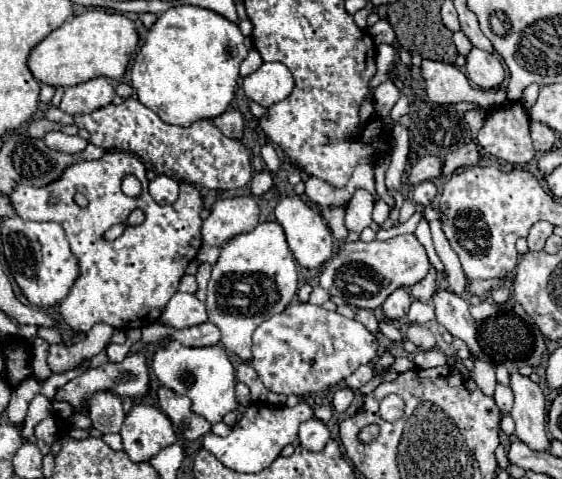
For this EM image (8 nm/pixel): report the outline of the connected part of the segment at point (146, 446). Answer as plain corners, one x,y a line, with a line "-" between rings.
135,404
121,426
121,440
133,462
147,462
161,448
175,444
177,436
171,420
159,408

